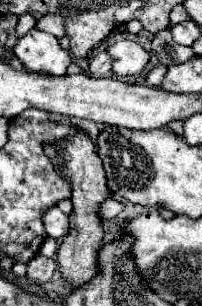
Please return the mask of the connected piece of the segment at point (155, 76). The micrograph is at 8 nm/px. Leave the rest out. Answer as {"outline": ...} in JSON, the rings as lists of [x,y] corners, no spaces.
{"outline":[[[162,64],[154,66],[154,68],[148,72],[148,76],[146,76],[146,82],[148,82],[148,86],[160,86],[160,82],[162,82],[164,74],[166,74],[166,68],[164,68]]]}

